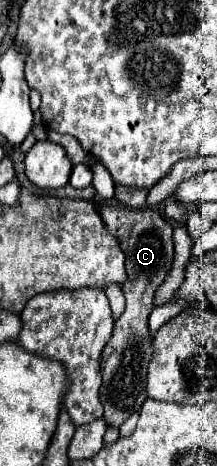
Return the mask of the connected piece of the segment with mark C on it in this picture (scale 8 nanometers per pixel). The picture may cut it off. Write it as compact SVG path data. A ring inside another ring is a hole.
M109 201L101 203L101 219L111 235L115 235L125 253L127 281L121 287L125 295L125 311L115 321L113 337L105 345L101 355L101 401L105 407L105 421L109 425L121 425L131 413L137 413L147 399L147 365L151 361L153 337L147 331L147 317L153 311L153 295L171 271L173 265L173 235L171 223L165 221L157 211L143 207L115 207Z

